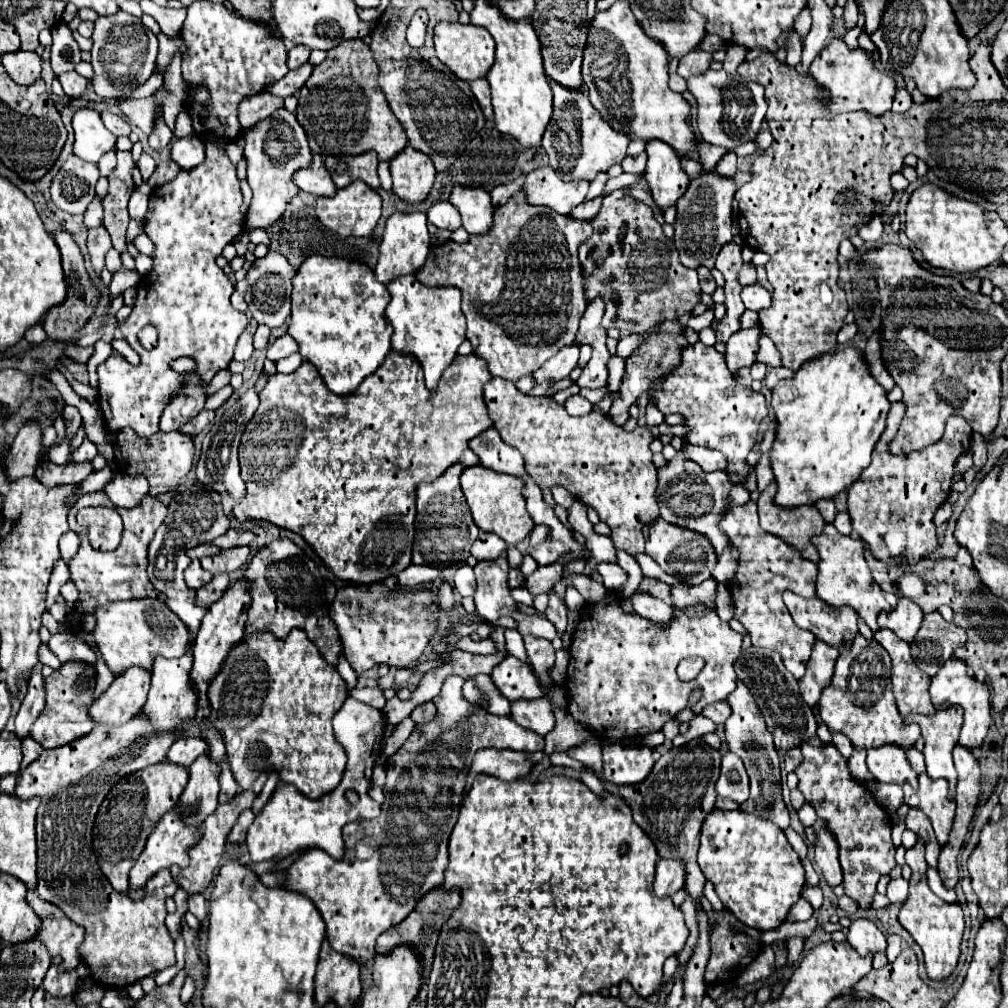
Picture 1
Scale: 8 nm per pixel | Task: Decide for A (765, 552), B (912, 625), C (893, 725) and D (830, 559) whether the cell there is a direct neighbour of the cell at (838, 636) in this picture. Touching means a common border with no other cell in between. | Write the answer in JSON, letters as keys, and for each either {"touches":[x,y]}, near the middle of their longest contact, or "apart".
{"A":{"touches":[791,615]},"B":"apart","C":{"touches":[849,641]},"D":{"touches":[838,607]}}

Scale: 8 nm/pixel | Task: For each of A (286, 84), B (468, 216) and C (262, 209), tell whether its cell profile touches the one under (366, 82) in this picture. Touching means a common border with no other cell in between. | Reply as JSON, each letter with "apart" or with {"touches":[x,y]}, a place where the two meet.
{"A":{"touches":[305,81]},"B":"apart","C":{"touches":[305,133]}}

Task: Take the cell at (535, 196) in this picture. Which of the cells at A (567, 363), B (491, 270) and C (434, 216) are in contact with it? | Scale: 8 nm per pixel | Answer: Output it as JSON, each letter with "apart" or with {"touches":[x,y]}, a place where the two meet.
{"A":"apart","B":{"touches":[546,206]},"C":"apart"}

